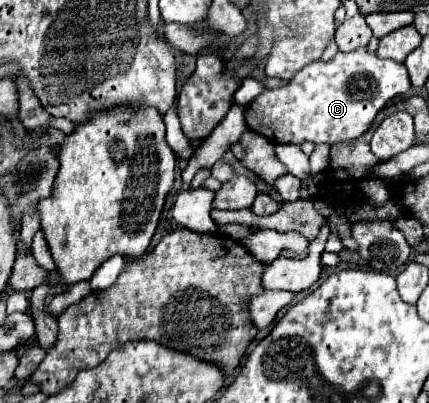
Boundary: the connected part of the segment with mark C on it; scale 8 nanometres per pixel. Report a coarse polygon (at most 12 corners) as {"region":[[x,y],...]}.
{"region":[[366,47],[246,107],[272,143],[352,141],[410,91]]}

